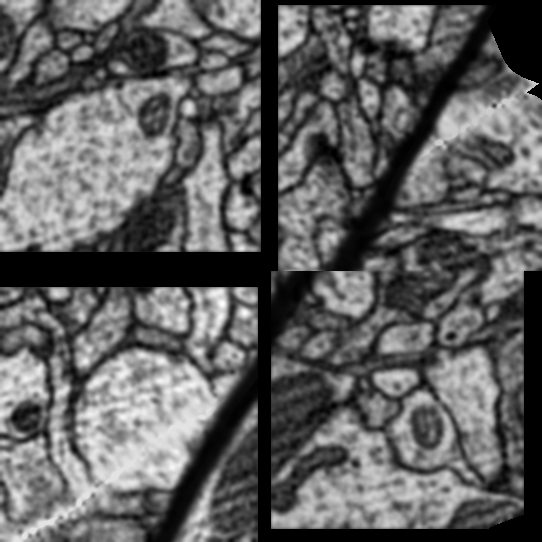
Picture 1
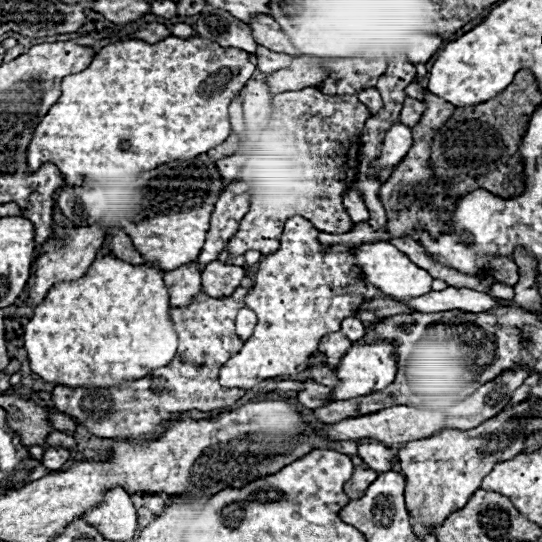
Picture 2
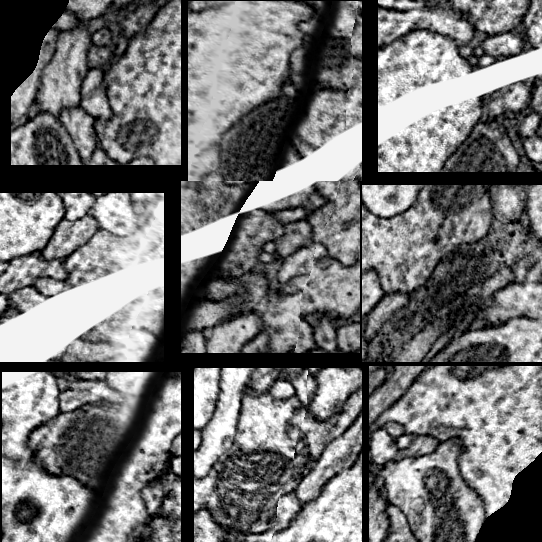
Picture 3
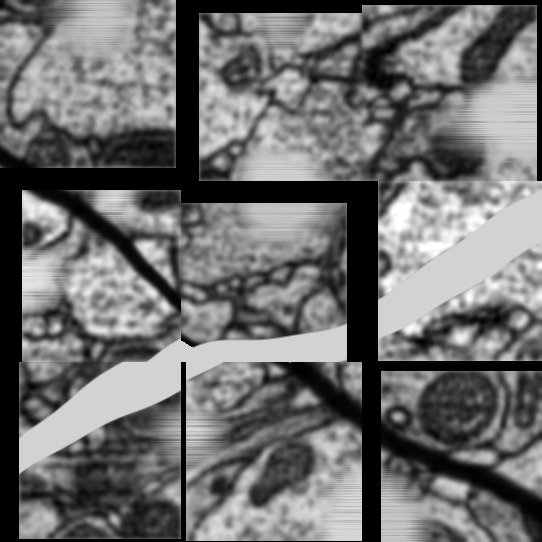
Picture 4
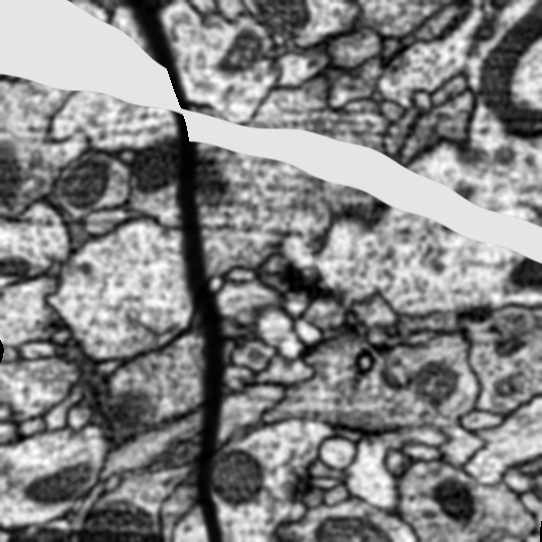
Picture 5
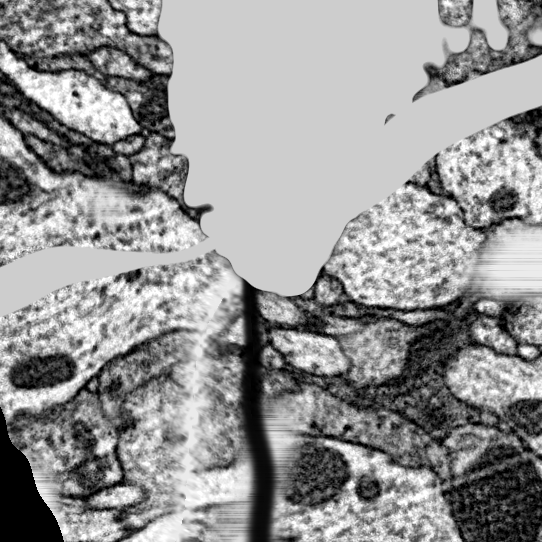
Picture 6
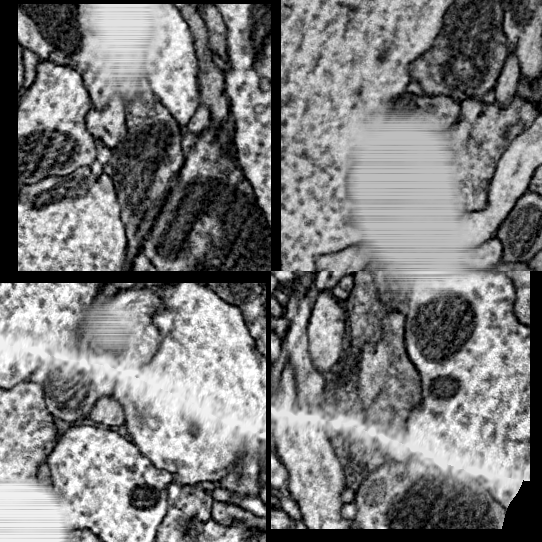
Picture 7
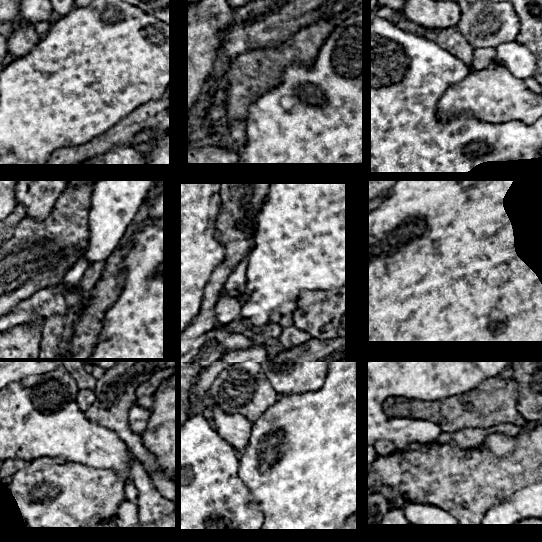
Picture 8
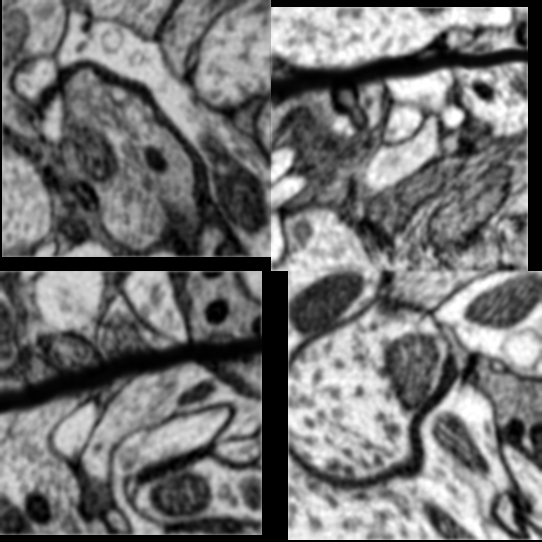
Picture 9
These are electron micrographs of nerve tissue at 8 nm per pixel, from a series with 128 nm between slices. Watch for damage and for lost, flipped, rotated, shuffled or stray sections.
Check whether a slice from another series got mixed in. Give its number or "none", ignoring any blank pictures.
9

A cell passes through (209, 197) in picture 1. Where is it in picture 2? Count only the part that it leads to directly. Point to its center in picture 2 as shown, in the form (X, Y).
(256, 102)

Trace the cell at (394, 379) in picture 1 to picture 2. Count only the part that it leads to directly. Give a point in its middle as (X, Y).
(377, 458)

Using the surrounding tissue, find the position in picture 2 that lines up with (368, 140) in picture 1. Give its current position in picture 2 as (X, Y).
(383, 164)

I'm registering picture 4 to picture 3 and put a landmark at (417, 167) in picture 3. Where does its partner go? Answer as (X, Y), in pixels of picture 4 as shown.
(158, 318)

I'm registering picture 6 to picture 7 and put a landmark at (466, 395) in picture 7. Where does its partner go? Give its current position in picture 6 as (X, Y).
(376, 500)

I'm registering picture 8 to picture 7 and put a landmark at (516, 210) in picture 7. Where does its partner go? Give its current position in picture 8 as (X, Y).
(490, 5)

